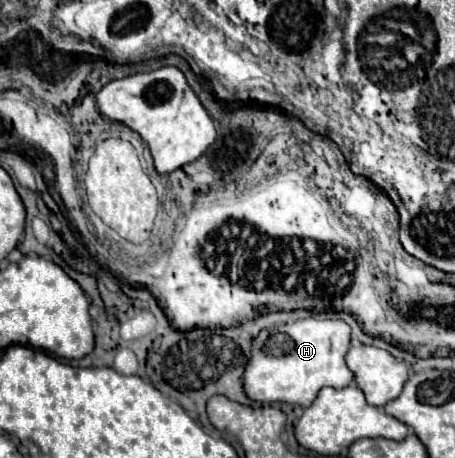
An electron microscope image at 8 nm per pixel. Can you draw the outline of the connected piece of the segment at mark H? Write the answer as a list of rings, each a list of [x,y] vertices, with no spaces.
[[[306,318],[266,330],[252,348],[244,368],[244,394],[260,404],[286,402],[310,406],[320,388],[344,388],[354,380],[354,374],[344,362],[348,344],[350,326],[344,320]]]

